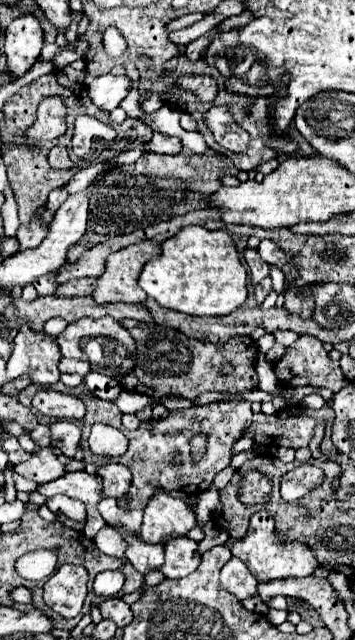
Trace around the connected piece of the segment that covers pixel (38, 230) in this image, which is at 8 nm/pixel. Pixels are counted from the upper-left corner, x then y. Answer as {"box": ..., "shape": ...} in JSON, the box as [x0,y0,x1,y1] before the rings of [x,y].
{"box":[16,208,48,252],"shape":[[[40,208],[40,210],[36,212],[34,220],[30,220],[28,224],[20,224],[20,228],[18,228],[18,232],[16,232],[16,240],[18,240],[18,244],[20,244],[18,252],[28,250],[28,248],[36,248],[36,246],[46,238],[48,228],[40,222],[42,212],[44,212],[44,208]]]}

